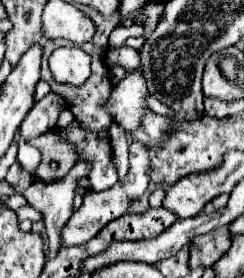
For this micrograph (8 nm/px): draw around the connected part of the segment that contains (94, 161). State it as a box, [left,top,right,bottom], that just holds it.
[55,120,117,192]

